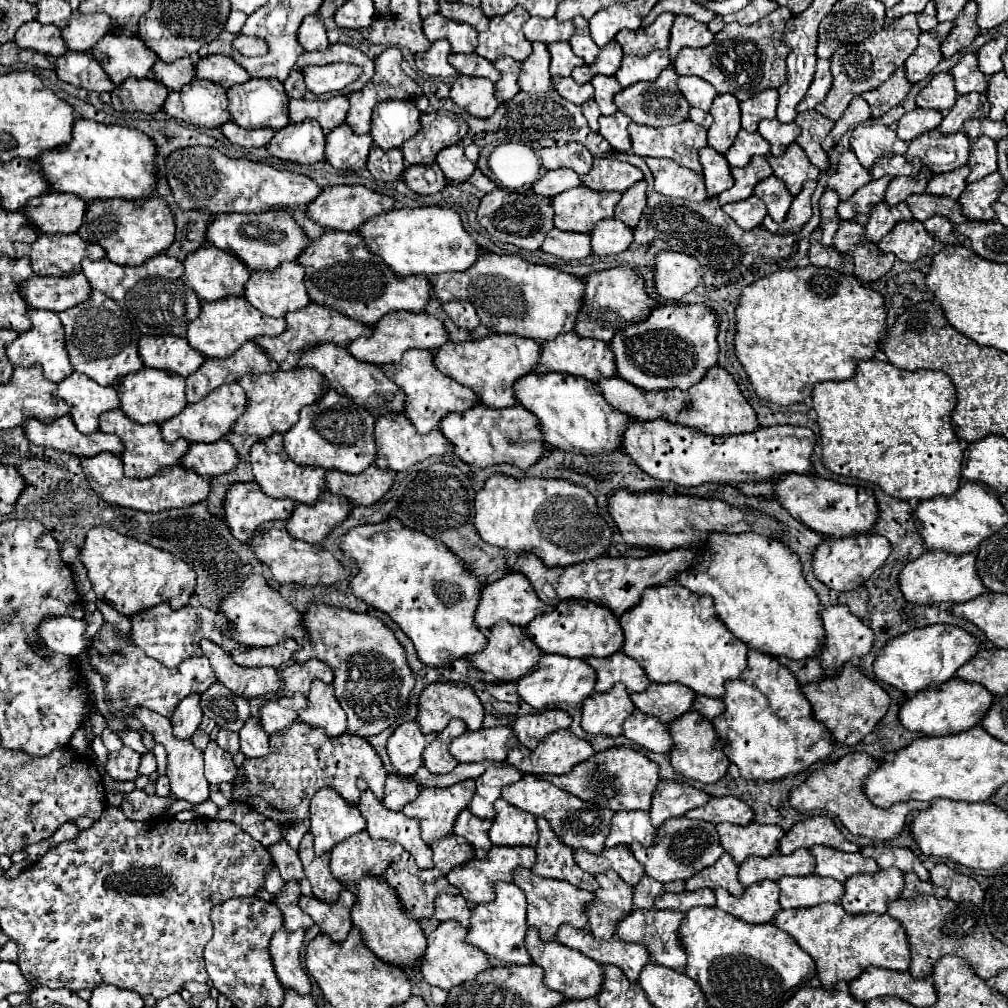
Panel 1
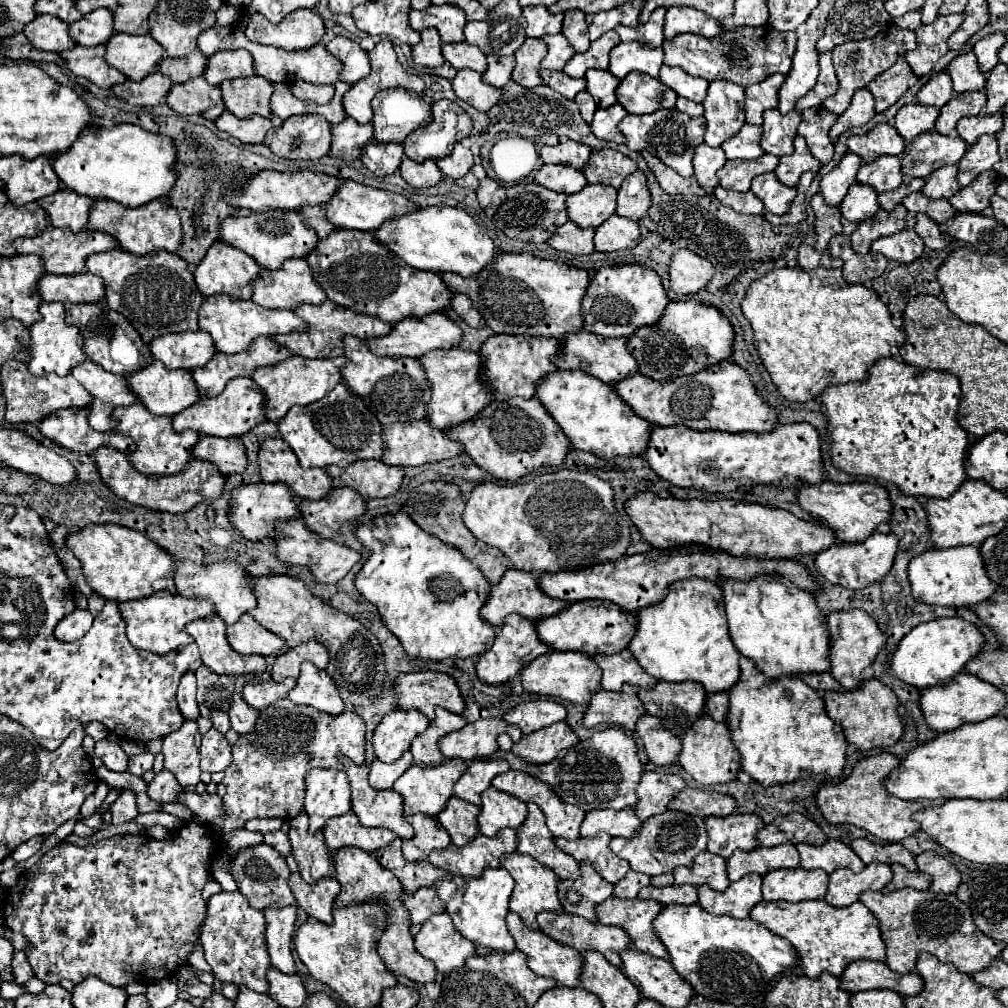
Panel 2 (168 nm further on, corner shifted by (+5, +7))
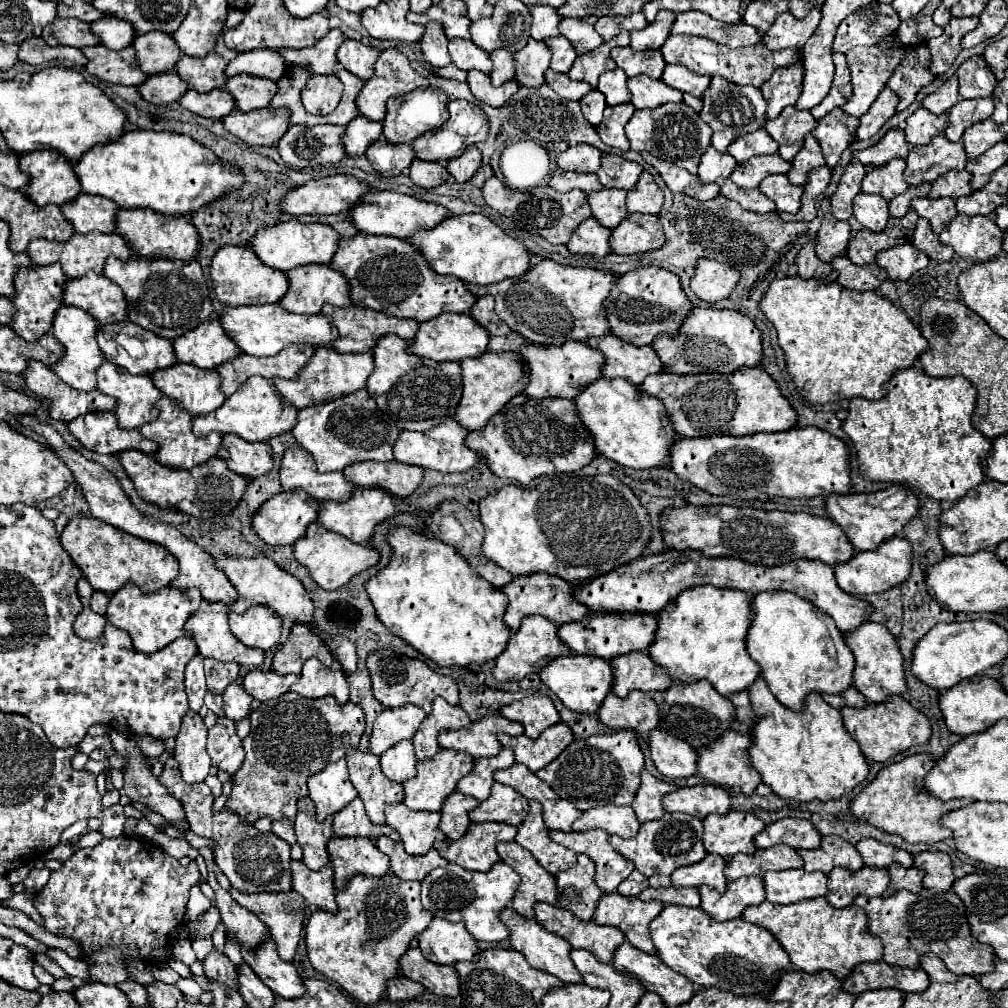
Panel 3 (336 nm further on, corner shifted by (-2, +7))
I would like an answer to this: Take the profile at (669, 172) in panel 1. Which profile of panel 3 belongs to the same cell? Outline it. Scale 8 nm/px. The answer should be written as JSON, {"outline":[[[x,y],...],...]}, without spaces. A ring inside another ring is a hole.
{"outline":[[[642,152],[642,158],[660,172],[666,186],[672,192],[682,192],[682,194],[688,194],[696,200],[712,200],[720,194],[718,184],[704,184],[704,182],[700,182],[698,176],[692,176],[686,170],[680,170],[678,166],[672,166],[670,162],[662,162],[662,160],[654,158],[650,152]]]}

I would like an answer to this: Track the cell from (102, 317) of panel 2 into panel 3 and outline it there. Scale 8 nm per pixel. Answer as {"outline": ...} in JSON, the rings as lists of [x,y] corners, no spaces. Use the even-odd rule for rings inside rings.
{"outline":[[[138,326],[136,338],[140,338],[144,348],[146,348],[146,356],[142,360],[134,360],[128,352],[116,352],[116,348],[118,348],[116,342],[112,342],[112,346],[108,346],[106,358],[110,362],[114,362],[116,366],[128,370],[130,374],[152,374],[156,370],[170,368],[178,362],[170,340],[160,338],[160,336],[156,336],[150,330],[144,330],[140,326]]]}

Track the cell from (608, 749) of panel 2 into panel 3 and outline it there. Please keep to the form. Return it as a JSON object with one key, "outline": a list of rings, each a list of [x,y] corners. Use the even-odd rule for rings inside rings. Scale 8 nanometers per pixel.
{"outline":[[[620,730],[620,732],[614,732],[614,734],[596,734],[596,736],[590,736],[590,738],[574,740],[556,760],[552,760],[548,766],[538,770],[536,776],[540,780],[544,780],[546,784],[550,784],[550,788],[562,800],[570,800],[578,810],[584,812],[584,810],[598,808],[598,806],[604,806],[604,804],[618,804],[618,806],[630,804],[636,796],[642,768],[644,768],[644,754],[638,746],[636,732]]]}

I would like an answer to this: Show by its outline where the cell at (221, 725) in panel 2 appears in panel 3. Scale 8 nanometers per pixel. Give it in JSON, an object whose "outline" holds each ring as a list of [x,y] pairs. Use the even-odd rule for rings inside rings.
{"outline":[[[210,690],[206,692],[206,698],[204,698],[204,704],[216,714],[216,716],[222,716],[224,710],[222,710],[222,696],[220,694],[212,694]]]}

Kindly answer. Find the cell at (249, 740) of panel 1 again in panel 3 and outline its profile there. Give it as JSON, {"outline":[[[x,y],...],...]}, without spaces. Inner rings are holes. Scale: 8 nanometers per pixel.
{"outline":[[[236,682],[228,684],[226,690],[222,692],[222,698],[224,698],[224,712],[234,722],[238,722],[238,720],[242,720],[244,716],[250,714],[252,696],[246,694],[240,684],[236,684]]]}

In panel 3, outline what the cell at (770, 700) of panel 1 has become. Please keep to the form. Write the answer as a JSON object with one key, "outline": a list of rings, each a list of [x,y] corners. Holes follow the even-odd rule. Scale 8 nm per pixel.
{"outline":[[[758,678],[750,686],[750,698],[758,716],[752,732],[754,744],[750,748],[750,760],[760,772],[762,782],[778,796],[804,802],[828,802],[840,798],[844,792],[854,790],[866,780],[870,766],[860,752],[860,746],[844,730],[840,712],[828,706],[820,694],[810,694],[806,698],[804,710],[796,714],[776,702],[766,682]]]}

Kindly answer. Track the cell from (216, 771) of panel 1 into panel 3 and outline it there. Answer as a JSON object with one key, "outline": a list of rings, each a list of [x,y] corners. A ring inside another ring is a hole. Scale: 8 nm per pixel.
{"outline":[[[220,716],[218,722],[208,730],[206,750],[210,754],[212,766],[228,774],[236,774],[244,762],[244,748],[236,736],[236,722]]]}

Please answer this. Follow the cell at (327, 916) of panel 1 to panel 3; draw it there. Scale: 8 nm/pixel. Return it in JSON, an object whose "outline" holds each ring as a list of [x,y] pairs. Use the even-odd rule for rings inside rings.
{"outline":[[[292,860],[290,870],[292,870],[294,890],[300,892],[310,906],[316,906],[316,908],[322,908],[328,912],[338,910],[336,900],[334,900],[336,888],[332,884],[334,872],[330,866],[324,866],[314,872],[302,860]]]}

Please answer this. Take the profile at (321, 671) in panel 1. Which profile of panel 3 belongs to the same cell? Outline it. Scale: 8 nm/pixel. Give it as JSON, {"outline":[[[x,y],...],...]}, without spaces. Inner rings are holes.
{"outline":[[[294,624],[288,640],[278,646],[272,668],[280,674],[300,674],[302,664],[316,656],[324,666],[332,666],[334,658],[324,640],[304,624]]]}

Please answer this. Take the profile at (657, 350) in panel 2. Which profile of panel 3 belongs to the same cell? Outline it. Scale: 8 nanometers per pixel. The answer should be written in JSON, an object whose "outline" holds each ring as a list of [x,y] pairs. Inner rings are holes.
{"outline":[[[694,308],[692,314],[684,320],[680,334],[670,338],[670,336],[658,336],[652,344],[652,348],[656,350],[656,354],[660,356],[660,360],[664,362],[664,368],[668,372],[676,372],[676,374],[700,374],[700,372],[736,372],[742,366],[754,368],[762,364],[762,332],[754,326],[754,322],[734,310],[718,310],[718,308]]]}

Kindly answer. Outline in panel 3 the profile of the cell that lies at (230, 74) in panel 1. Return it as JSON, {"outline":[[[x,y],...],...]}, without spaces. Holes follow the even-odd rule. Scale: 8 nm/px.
{"outline":[[[250,50],[238,54],[226,70],[226,76],[236,74],[250,74],[250,76],[264,76],[268,80],[280,80],[286,70],[286,60],[276,50]]]}

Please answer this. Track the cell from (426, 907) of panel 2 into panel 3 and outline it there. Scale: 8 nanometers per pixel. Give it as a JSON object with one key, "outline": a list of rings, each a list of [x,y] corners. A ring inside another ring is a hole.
{"outline":[[[394,872],[382,876],[356,874],[336,894],[338,912],[316,910],[306,924],[306,948],[312,966],[340,984],[354,1000],[374,1004],[382,998],[388,978],[398,972],[398,958],[410,940],[426,930],[432,914],[420,904],[420,882],[406,882]]]}

